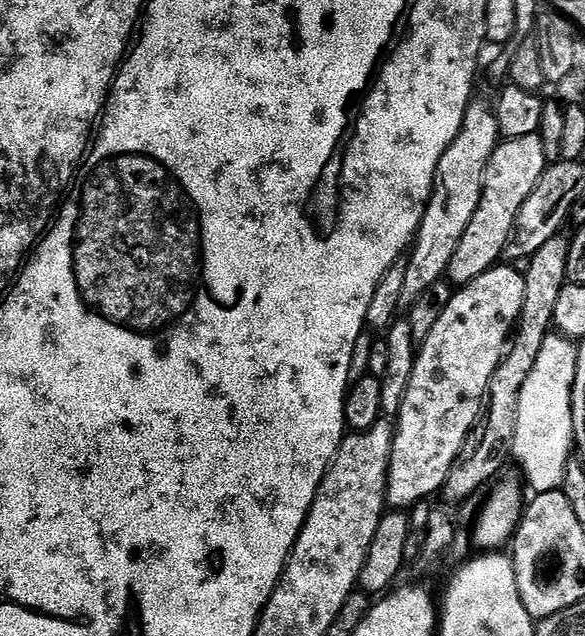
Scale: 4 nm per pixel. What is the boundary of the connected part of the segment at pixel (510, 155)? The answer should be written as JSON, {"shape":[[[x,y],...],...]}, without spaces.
{"shape":[[[538,134],[502,139],[498,143],[487,166],[479,210],[475,210],[475,218],[471,218],[467,230],[463,230],[463,238],[459,238],[459,247],[451,257],[447,273],[450,284],[460,286],[471,283],[504,257],[507,242],[513,237],[519,210],[523,210],[523,202],[527,202],[531,190],[535,190],[546,167],[543,142]]]}

